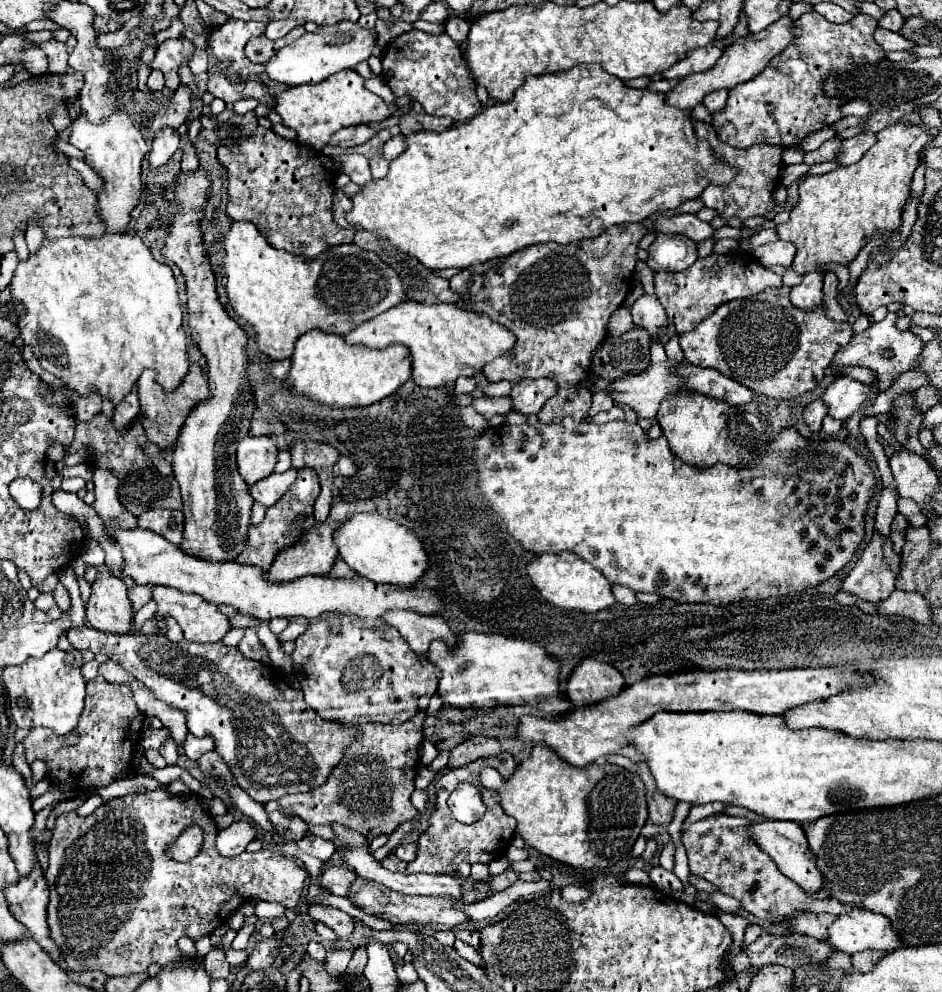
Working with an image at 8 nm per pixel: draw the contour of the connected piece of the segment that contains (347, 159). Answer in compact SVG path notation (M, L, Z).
M346 154L346 156L340 156L338 162L340 162L342 172L348 174L348 176L352 178L352 182L358 184L358 186L366 186L368 180L372 178L372 176L370 176L370 164L368 164L366 156Z

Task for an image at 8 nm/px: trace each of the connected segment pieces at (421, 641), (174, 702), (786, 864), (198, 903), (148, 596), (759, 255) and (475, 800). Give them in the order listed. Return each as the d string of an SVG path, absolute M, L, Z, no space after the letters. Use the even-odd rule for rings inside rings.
M396 610L386 612L382 618L390 626L394 626L402 634L402 638L410 644L410 648L420 656L424 656L430 650L430 644L434 640L446 640L446 644L454 644L454 640L458 640L458 636L440 616L430 618L410 610Z
M82 626L66 634L74 650L90 650L94 654L102 652L110 660L118 662L130 676L140 680L158 700L166 702L170 708L182 710L188 716L188 730L202 738L212 736L216 740L216 752L228 764L232 776L240 788L256 802L266 804L270 800L280 800L286 794L310 792L326 782L332 768L340 762L342 750L354 742L356 730L350 726L338 726L336 722L322 720L302 696L302 690L294 690L288 678L266 666L242 656L234 646L224 644L194 644L188 640L170 642L166 636L144 636L142 632L130 632L126 636L104 634L94 628Z
M768 820L768 822L756 822L750 826L750 836L754 842L776 862L778 870L794 880L804 892L818 892L822 890L824 876L816 868L816 856L808 848L808 840L804 836L804 830L800 824L794 822L778 822L778 820Z
M166 790L140 792L114 798L86 818L74 812L60 814L52 828L52 840L48 846L50 866L44 876L50 884L48 926L52 940L64 952L68 968L76 974L100 970L106 976L128 976L134 972L146 972L154 962L160 966L172 966L174 958L180 956L176 946L180 936L198 940L212 934L248 900L278 902L284 908L294 908L298 904L304 892L304 868L298 866L298 862L270 850L224 858L216 850L216 834L218 828L214 818L206 808L202 808L200 796L194 792L178 796L172 796ZM192 824L200 826L204 832L198 856L184 864L168 858L166 848L186 830L184 826Z
M136 585L128 591L128 597L132 602L134 612L137 612L152 599L152 587L150 585Z
M776 240L772 244L764 244L754 250L754 258L764 266L790 266L794 254L796 254L794 244L784 240Z
M466 782L458 784L458 788L450 794L448 806L450 806L454 818L464 824L472 824L472 822L480 820L486 812L478 786L472 786Z

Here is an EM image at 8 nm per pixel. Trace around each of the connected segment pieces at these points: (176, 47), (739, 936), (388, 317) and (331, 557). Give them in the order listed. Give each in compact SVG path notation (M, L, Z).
M186 38L166 40L164 44L160 44L156 48L156 56L154 56L150 68L156 68L156 70L164 72L164 76L166 76L166 88L170 88L173 91L178 88L178 84L180 84L178 68L182 64L182 60L190 58L192 50L194 50L194 46Z
M716 910L716 918L722 920L722 924L732 932L732 938L734 938L734 944L730 946L730 952L726 956L726 960L732 960L738 952L740 952L740 946L742 946L742 940L744 940L744 932L746 928L752 924L748 918L744 916L738 916L738 914L728 914L728 912L720 912Z
M400 302L374 320L354 328L346 334L346 342L376 350L390 344L404 344L412 352L414 382L422 388L442 388L446 384L454 384L458 376L474 378L480 374L484 364L506 354L516 344L516 336L502 324L490 320L486 314L456 308L454 304Z
M330 520L314 524L298 544L278 552L278 560L270 566L268 578L274 582L288 582L308 574L328 574L338 558L338 548L334 548L336 526L338 524Z

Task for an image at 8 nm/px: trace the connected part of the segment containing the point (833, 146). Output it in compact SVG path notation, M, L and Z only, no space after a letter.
M834 136L832 140L824 142L818 150L804 154L804 162L806 162L808 166L812 166L812 164L822 164L822 162L832 162L836 156L840 156L842 142L844 142L844 140L842 140L840 136Z

